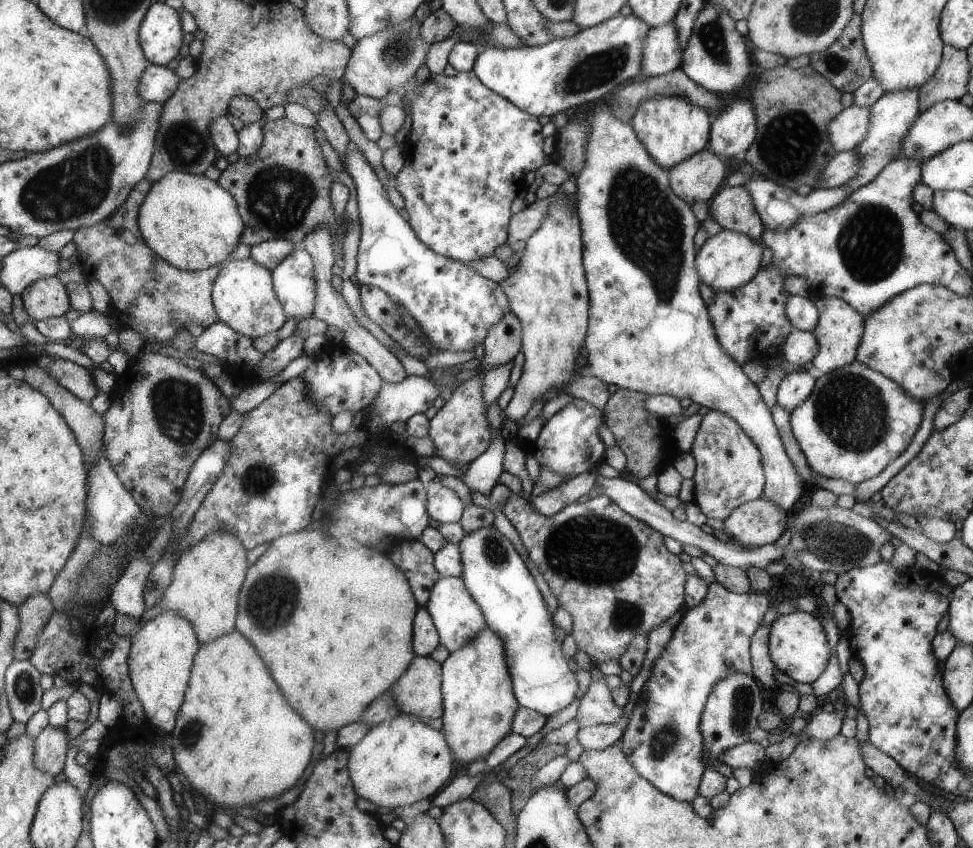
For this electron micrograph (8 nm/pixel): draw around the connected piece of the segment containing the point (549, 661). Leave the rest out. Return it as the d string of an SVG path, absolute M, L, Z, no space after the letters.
M483 527L464 534L459 541L462 574L459 576L482 609L486 626L498 634L505 645L506 667L513 681L519 707L551 716L569 706L577 694L577 680L563 658L553 634L551 614L511 542L495 527Z

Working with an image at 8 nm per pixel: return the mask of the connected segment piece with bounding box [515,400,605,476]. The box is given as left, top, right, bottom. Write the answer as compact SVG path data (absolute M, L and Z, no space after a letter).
M581 400L575 408L568 407L553 414L550 420L547 420L542 424L539 434L533 442L525 443L518 439L515 439L515 441L519 441L523 448L523 452L525 452L525 456L533 456L539 466L546 466L556 474L571 474L575 476L581 472L585 472L585 470L597 470L597 464L603 460L605 446L603 446L601 438L597 436L599 424L601 424L601 409L595 408L586 400Z

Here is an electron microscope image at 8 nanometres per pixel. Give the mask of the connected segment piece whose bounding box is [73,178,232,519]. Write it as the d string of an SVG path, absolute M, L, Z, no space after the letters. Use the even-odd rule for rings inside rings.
M143 178L132 189L126 203L118 208L111 218L75 232L73 242L77 247L87 246L89 253L113 254L113 260L103 262L93 279L101 282L112 296L115 316L121 326L133 329L142 338L139 352L129 359L125 371L127 388L115 389L111 397L111 406L103 414L106 420L104 448L105 456L110 458L117 476L140 508L146 509L147 515L163 519L180 502L191 466L201 452L205 451L217 438L219 423L230 414L232 408L229 408L229 402L219 392L219 388L215 388L211 384L211 379L201 370L187 368L183 360L176 359L167 353L171 347L171 339L180 330L195 328L195 324L209 328L218 320L210 292L221 264L202 271L180 271L167 264L166 260L157 256L146 245L138 227L138 210L151 185L146 178Z

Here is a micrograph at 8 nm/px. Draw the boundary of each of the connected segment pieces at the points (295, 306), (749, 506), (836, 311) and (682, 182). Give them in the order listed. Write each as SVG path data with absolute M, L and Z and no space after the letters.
M295 248L270 273L275 294L287 320L294 318L298 322L301 318L309 318L316 293L309 253Z
M761 496L741 504L722 521L729 538L744 547L758 547L775 543L786 530L788 515Z
M821 297L815 300L814 305L818 310L818 319L811 331L815 335L818 351L811 359L811 364L825 374L854 360L859 339L862 338L863 316L850 304L835 297Z
M705 148L669 170L670 187L688 205L709 201L717 192L725 166L719 156Z

